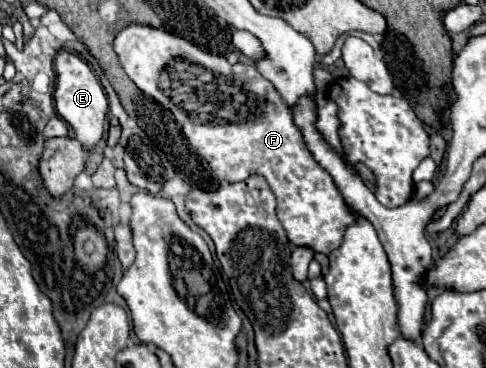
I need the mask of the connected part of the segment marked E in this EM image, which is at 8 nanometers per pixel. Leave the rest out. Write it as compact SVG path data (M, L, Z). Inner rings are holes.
M61 51L55 57L55 75L57 75L57 85L55 85L55 109L59 117L71 125L75 139L83 145L85 151L93 149L97 141L103 137L103 123L109 113L109 101L107 95L97 79L97 75L91 71L91 67L75 53Z

